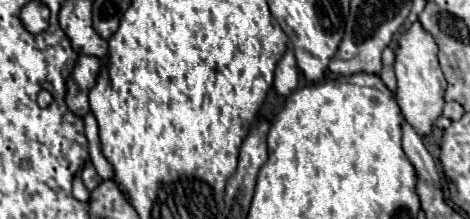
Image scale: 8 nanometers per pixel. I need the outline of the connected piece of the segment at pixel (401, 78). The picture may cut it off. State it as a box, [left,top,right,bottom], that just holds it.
[394,21,446,135]

